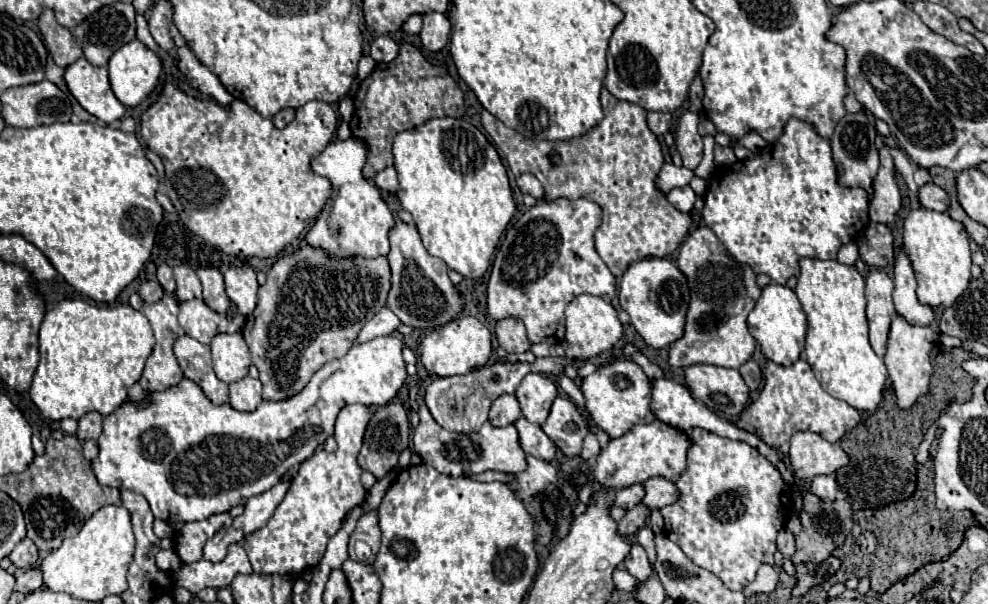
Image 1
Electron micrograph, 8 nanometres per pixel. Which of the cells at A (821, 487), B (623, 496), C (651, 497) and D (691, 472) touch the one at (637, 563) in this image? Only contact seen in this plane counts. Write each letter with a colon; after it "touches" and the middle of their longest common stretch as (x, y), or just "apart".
A: apart
B: apart
C: apart
D: apart

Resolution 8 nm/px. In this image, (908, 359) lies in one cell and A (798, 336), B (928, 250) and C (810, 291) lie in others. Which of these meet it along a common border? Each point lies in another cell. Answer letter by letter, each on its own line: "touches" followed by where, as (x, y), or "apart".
A: apart
B: apart
C: touches (886, 370)

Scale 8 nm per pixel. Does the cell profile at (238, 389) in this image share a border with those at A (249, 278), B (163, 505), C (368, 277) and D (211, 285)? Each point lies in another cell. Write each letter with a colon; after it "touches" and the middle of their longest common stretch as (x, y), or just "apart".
A: apart
B: touches (242, 410)
C: touches (262, 388)
D: apart

